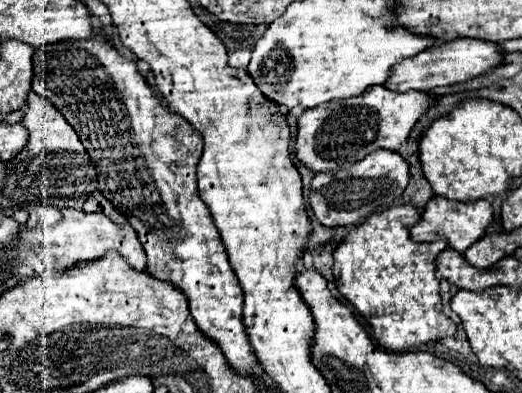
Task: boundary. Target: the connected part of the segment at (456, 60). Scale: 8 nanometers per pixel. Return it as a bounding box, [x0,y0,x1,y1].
[383,39,503,91]

